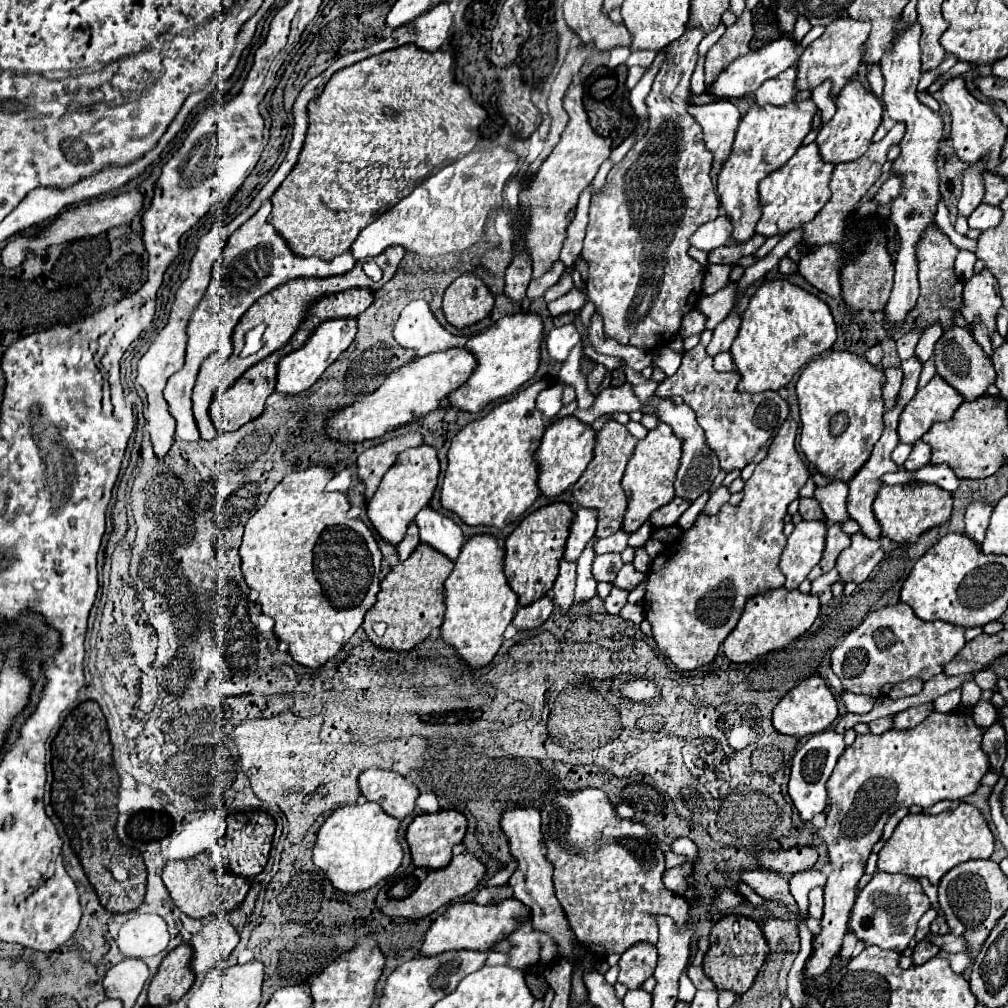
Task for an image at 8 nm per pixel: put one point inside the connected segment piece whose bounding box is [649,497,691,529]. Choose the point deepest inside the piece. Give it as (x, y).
(669, 515)

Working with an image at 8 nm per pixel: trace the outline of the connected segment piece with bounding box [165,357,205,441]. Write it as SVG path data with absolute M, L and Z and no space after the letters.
M185 357L183 369L171 375L165 387L165 401L169 405L169 413L175 417L175 423L177 423L175 435L183 441L199 439L197 425L191 413L191 389L195 385L195 377L203 361L205 357Z

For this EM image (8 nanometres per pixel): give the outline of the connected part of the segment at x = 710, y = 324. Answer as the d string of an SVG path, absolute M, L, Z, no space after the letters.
M729 283L729 287L717 291L711 297L703 297L697 309L705 315L705 329L715 329L717 323L729 315L735 303L735 283Z

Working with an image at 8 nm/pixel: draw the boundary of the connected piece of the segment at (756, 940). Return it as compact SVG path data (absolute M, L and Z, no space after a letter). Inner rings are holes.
M721 917L713 925L709 933L709 941L711 941L709 951L705 953L705 959L703 959L705 975L715 983L719 991L727 989L727 991L733 991L735 995L745 993L753 985L765 957L769 955L769 947L761 927L755 921L745 917ZM737 923L739 923L739 933L737 933Z

